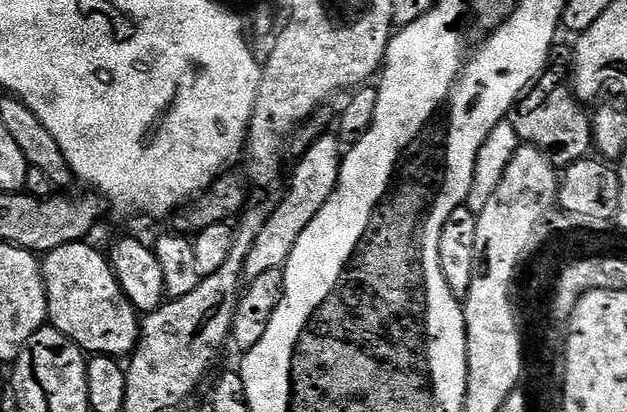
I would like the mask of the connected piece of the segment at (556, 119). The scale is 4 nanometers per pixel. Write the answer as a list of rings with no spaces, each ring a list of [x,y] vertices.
[[[565,87],[555,88],[538,107],[531,108],[526,115],[514,114],[511,119],[522,144],[537,147],[558,169],[570,167],[575,161],[586,158],[594,146],[593,120],[576,94]]]

